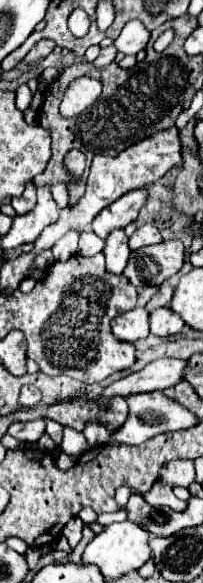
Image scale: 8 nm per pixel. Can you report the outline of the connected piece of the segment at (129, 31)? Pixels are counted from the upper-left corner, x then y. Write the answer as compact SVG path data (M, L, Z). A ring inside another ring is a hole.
M128 21L122 29L122 33L118 35L118 39L114 41L116 49L126 53L126 55L136 55L138 51L142 51L146 47L150 39L150 31L144 29L144 25L140 21Z

